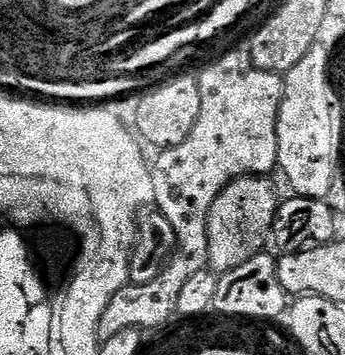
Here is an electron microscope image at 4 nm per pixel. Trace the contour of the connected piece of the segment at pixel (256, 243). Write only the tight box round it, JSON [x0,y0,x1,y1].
[206,176,280,274]

